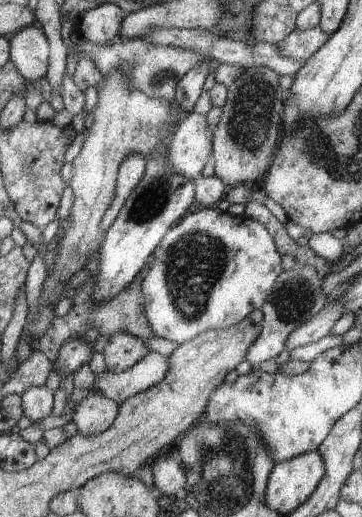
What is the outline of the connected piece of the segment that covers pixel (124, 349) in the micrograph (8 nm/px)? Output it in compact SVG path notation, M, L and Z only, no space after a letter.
M115 333L102 353L106 361L106 369L111 372L121 372L133 367L143 357L149 355L148 344L140 337L129 333Z

